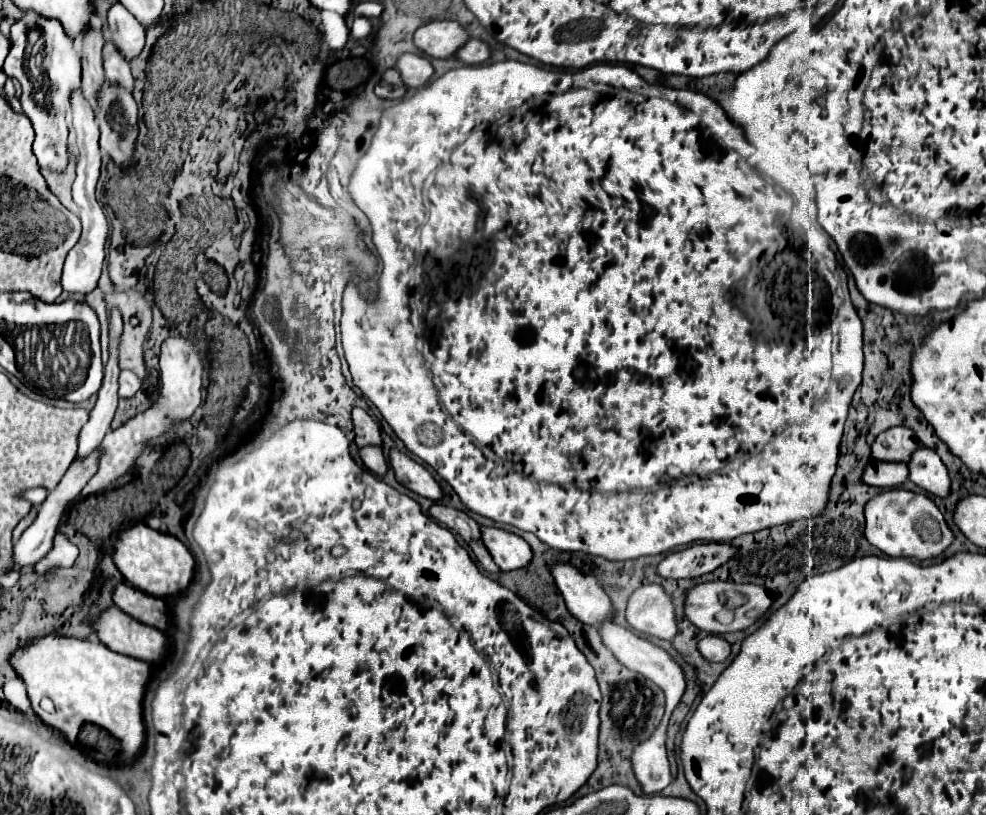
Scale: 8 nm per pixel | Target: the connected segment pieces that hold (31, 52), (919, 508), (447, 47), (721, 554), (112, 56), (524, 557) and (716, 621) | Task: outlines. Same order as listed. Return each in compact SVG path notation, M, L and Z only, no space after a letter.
M31 12L11 26L9 40L11 50L3 70L7 76L21 82L21 108L35 130L33 152L41 168L63 172L69 164L69 98L81 86L81 62L75 44L65 36L65 30L57 20L47 20Z
M903 488L887 490L885 494L869 500L865 506L865 518L865 538L869 540L869 544L893 558L915 558L923 562L939 556L955 542L955 534L947 526L935 502L925 494L915 494Z
M435 20L425 26L421 26L415 36L415 46L429 54L431 58L453 58L459 48L469 40L469 34L459 22L451 20Z
M699 544L685 548L681 552L669 554L659 566L657 572L663 578L697 578L713 572L721 564L729 562L731 556L737 554L733 544Z
M107 44L103 50L103 68L111 86L121 86L129 92L133 90L135 78L131 74L129 62L115 48L111 48L111 44Z
M481 528L483 532L483 542L489 548L495 564L503 570L519 570L525 568L525 564L529 564L531 560L531 548L529 544L525 544L525 540L517 534L505 532L501 528Z
M705 582L689 590L685 598L685 614L699 630L709 634L725 634L725 632L739 632L753 626L759 618L767 614L771 604L773 598L763 586L733 584L733 582Z

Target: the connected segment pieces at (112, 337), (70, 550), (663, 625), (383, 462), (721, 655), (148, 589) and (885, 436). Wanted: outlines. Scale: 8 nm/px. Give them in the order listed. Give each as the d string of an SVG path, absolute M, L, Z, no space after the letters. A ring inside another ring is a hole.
M111 308L109 312L109 362L105 364L105 378L103 386L99 390L99 400L95 408L91 410L89 422L83 426L79 434L79 456L89 454L93 448L97 448L107 434L115 408L117 408L117 390L119 390L119 340L123 332L123 320L119 308Z
M57 532L53 538L53 548L47 552L45 560L39 560L33 564L31 572L37 576L45 576L45 572L51 572L53 568L65 568L75 562L75 544L69 540L65 532Z
M649 584L635 590L627 604L627 622L637 632L673 640L677 636L675 604L661 584Z
M365 446L359 450L361 454L361 460L363 464L377 476L385 476L387 474L387 468L389 468L389 462L387 458L383 456L383 450L379 446Z
M707 636L699 642L699 652L709 660L709 662L723 662L731 654L731 644L721 638L721 636Z
M137 524L119 536L113 560L127 582L131 582L141 592L157 598L171 598L185 592L195 572L195 560L183 542L179 542L175 536L161 534L145 524Z
M895 426L877 436L873 442L873 458L875 460L887 460L887 462L909 462L909 456L923 444L915 436L911 428L905 426Z

